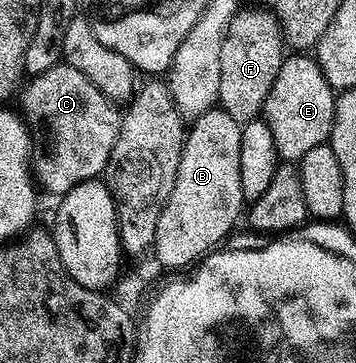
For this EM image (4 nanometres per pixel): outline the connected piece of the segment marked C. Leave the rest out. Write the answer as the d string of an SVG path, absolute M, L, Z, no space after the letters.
M64 63L37 77L29 77L20 93L24 116L30 122L37 121L37 129L41 132L35 153L35 177L40 188L44 192L46 189L49 193L64 195L79 183L100 178L121 126L122 110L115 101L95 87L83 71L75 71L75 67Z

